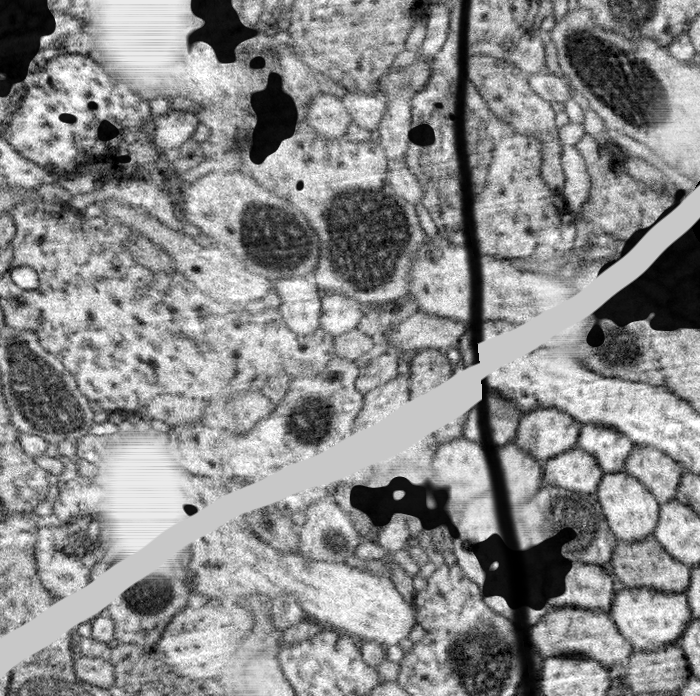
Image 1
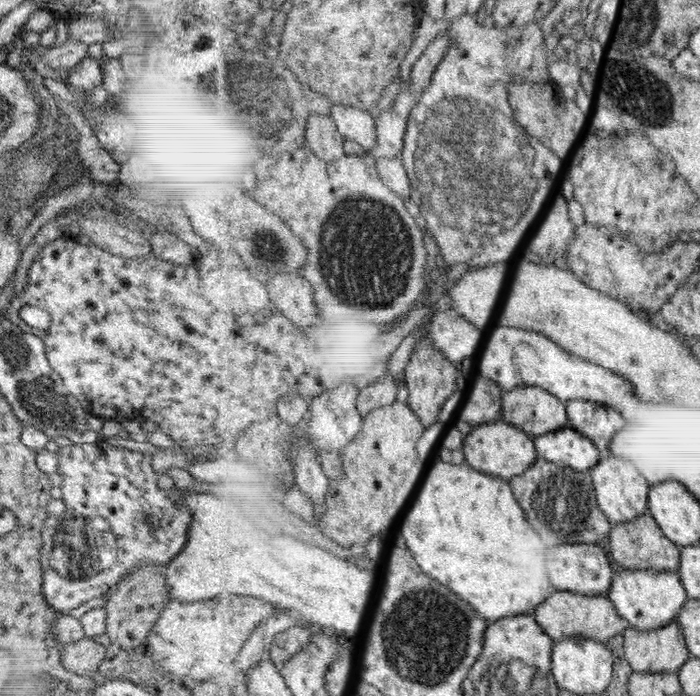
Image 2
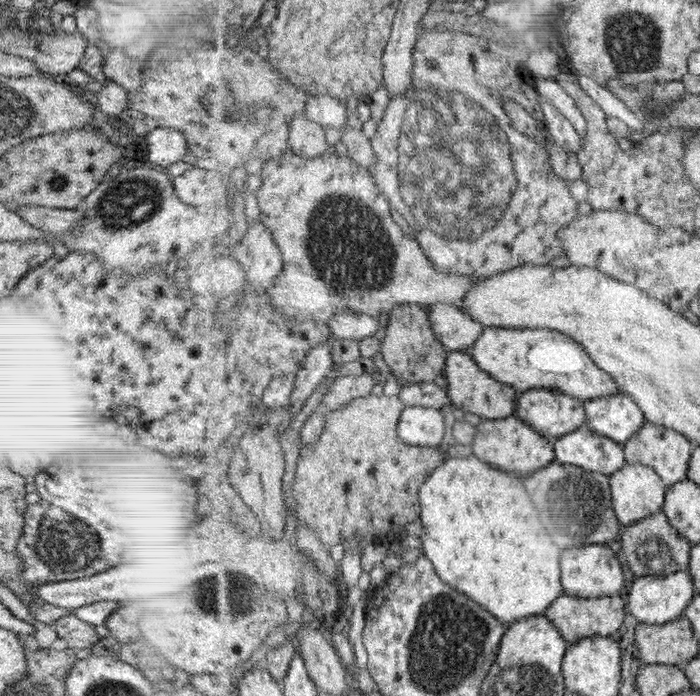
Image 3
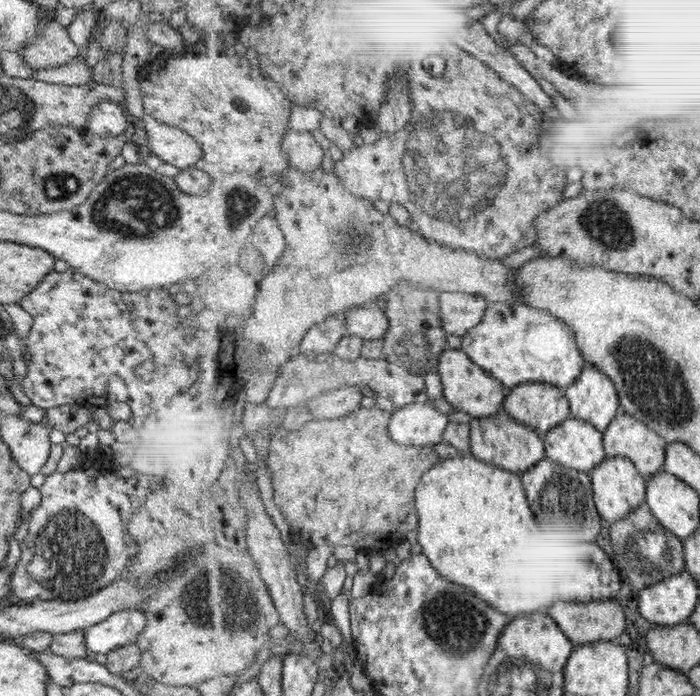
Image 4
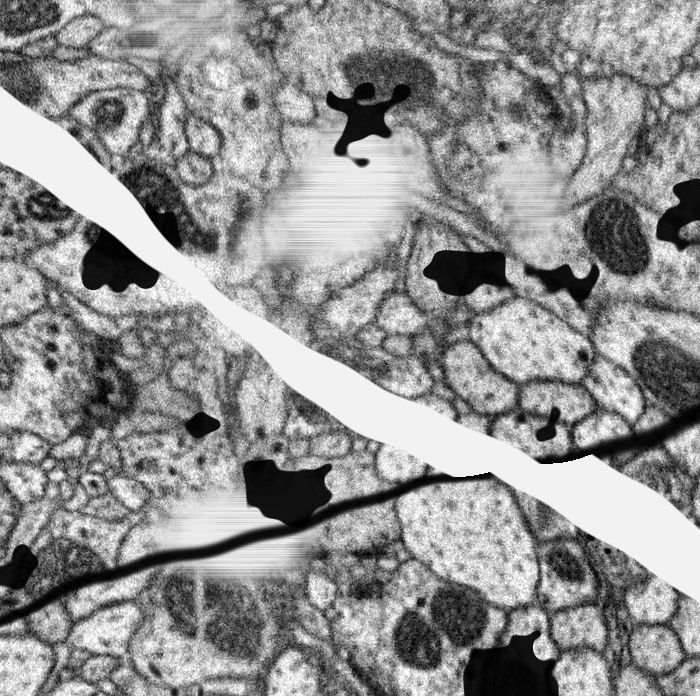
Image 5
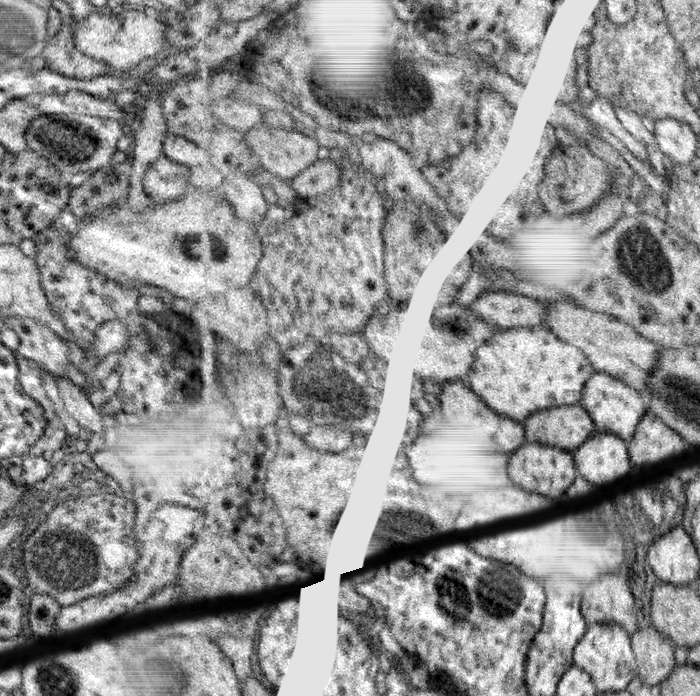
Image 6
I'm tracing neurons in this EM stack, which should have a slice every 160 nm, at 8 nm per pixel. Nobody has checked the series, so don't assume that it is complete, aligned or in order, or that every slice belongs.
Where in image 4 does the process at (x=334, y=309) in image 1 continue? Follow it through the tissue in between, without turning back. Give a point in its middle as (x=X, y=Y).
(x=369, y=321)

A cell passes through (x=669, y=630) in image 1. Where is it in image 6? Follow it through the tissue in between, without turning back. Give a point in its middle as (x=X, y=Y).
(x=676, y=559)

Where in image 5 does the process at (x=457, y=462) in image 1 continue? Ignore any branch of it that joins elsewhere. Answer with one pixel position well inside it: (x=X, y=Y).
(x=404, y=458)

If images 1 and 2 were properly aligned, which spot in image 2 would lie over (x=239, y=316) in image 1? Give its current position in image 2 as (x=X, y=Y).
(x=243, y=328)

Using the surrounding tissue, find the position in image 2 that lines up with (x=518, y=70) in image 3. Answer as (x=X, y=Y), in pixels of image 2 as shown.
(x=538, y=77)

